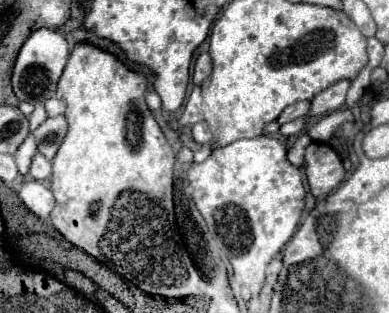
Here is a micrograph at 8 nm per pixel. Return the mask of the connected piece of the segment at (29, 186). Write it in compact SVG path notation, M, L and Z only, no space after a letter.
M42 181L24 183L24 187L20 189L18 195L20 195L22 203L42 219L46 219L54 207L54 195L52 195L50 187L46 187Z

